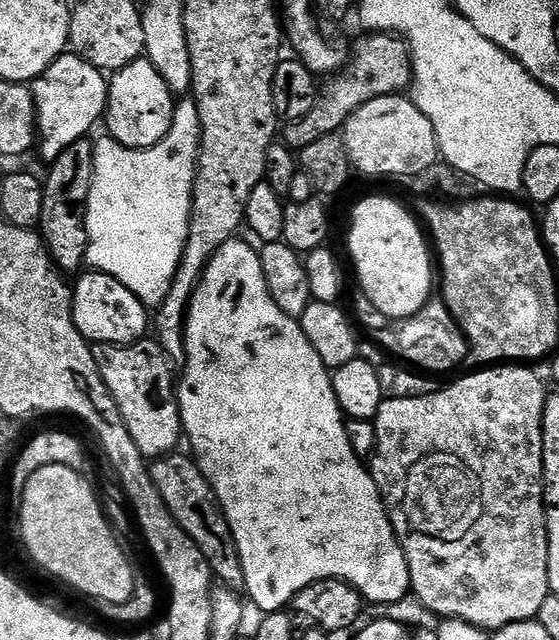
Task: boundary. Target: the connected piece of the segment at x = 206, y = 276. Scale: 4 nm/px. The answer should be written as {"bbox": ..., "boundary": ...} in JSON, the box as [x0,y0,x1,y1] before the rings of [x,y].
{"bbox":[177,240,411,615],"boundary":[[[239,240],[227,241],[213,255],[207,270],[199,280],[199,286],[195,288],[195,293],[191,297],[191,308],[187,311],[187,324],[183,334],[185,354],[185,360],[181,365],[183,381],[181,377],[177,385],[177,396],[183,432],[186,440],[191,440],[190,452],[205,479],[213,487],[215,497],[223,508],[223,513],[227,516],[227,522],[235,536],[237,551],[241,555],[245,593],[251,596],[251,601],[260,609],[260,614],[266,615],[280,612],[284,607],[290,606],[292,599],[314,581],[336,577],[339,581],[347,581],[363,598],[375,605],[397,603],[411,593],[409,563],[402,547],[399,546],[395,528],[387,517],[383,496],[379,494],[377,483],[371,478],[370,468],[353,451],[349,443],[345,414],[340,409],[337,395],[333,391],[332,370],[328,369],[325,363],[321,363],[321,355],[317,355],[317,351],[313,351],[313,343],[305,339],[302,324],[296,318],[285,315],[285,311],[281,311],[281,307],[273,303],[273,295],[269,295],[269,287],[261,271],[259,249],[251,246],[250,240],[247,240],[248,242]]]}

